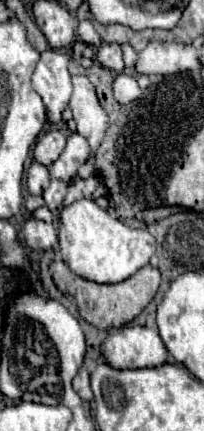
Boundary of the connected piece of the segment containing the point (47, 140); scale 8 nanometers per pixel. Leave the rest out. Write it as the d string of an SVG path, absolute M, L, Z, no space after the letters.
M48 130L36 140L36 146L34 146L34 152L32 152L34 160L44 164L44 166L50 166L58 160L64 146L66 146L66 136L58 130Z

